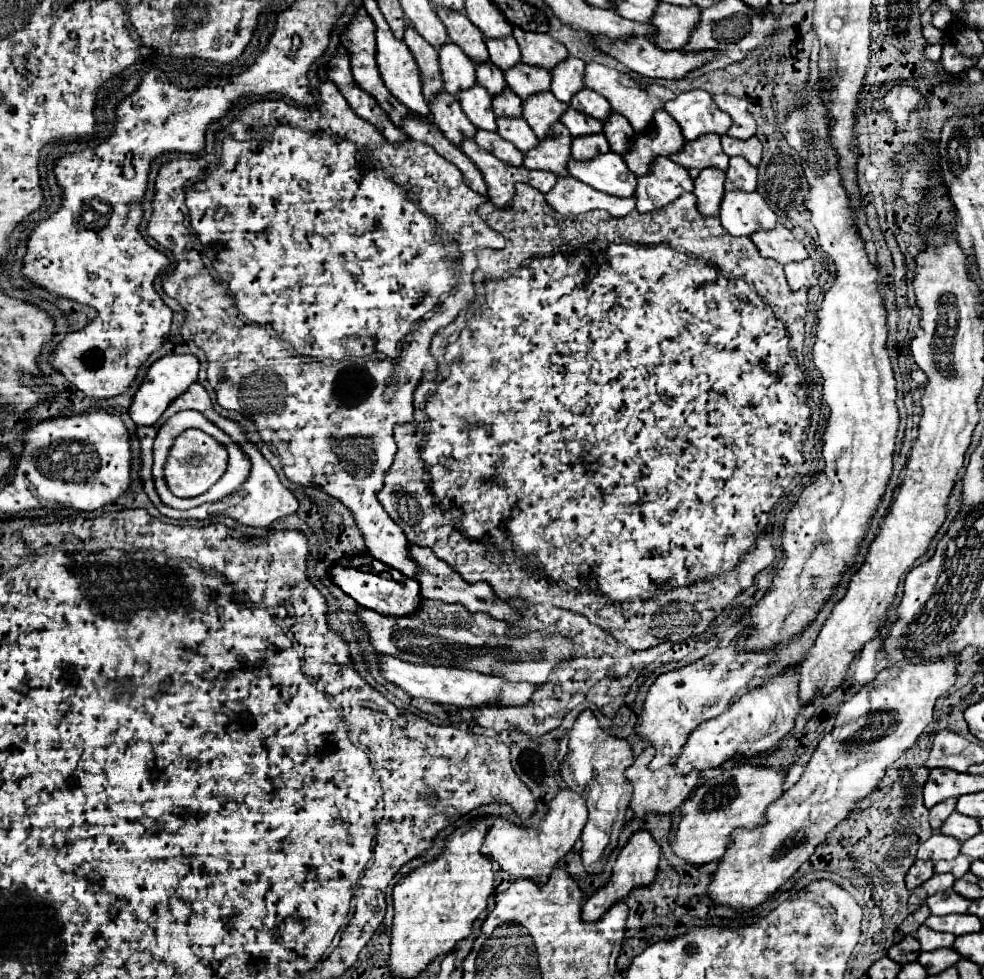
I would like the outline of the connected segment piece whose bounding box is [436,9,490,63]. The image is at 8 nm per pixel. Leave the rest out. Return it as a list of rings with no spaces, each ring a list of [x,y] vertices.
[[[436,9],[436,13],[446,25],[450,41],[456,43],[474,63],[490,61],[482,33],[464,17],[464,13],[452,13],[450,9]]]

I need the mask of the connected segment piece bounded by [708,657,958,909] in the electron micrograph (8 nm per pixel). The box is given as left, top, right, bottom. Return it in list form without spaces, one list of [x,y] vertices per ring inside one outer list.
[[[958,657],[908,663],[882,669],[878,677],[848,699],[834,729],[818,743],[800,781],[780,801],[768,807],[768,823],[756,829],[736,829],[732,845],[720,859],[708,895],[714,903],[734,909],[752,909],[778,891],[794,871],[810,859],[816,845],[848,817],[852,807],[870,795],[886,769],[910,747],[932,721],[934,705],[956,681]]]

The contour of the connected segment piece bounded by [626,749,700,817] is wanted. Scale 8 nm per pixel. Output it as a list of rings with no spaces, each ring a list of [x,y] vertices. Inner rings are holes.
[[[644,749],[640,757],[636,757],[636,761],[630,765],[630,769],[626,771],[628,781],[634,787],[634,795],[630,801],[630,807],[634,811],[636,817],[642,817],[644,813],[672,813],[674,809],[678,809],[698,787],[700,783],[700,773],[698,771],[690,771],[690,773],[676,773],[676,765],[668,765],[660,771],[652,771],[650,769],[650,761],[654,759],[654,751],[652,749]]]

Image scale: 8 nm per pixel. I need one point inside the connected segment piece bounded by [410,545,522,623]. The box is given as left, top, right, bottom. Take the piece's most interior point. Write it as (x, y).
(436, 581)

